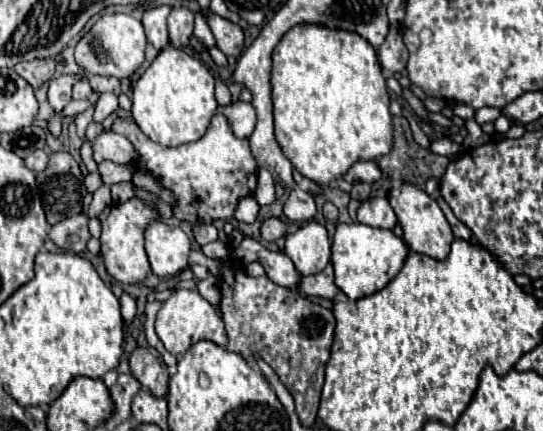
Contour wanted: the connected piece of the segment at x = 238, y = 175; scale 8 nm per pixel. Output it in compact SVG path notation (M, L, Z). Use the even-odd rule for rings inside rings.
M222 113L214 115L206 135L200 141L180 147L162 147L150 141L146 135L142 135L134 119L118 117L114 119L110 131L124 135L134 145L138 153L138 159L134 159L134 169L154 175L154 179L158 179L158 183L162 183L162 187L174 195L172 211L178 221L232 221L240 199L254 195L258 187L258 163L250 151L248 139L238 139Z

